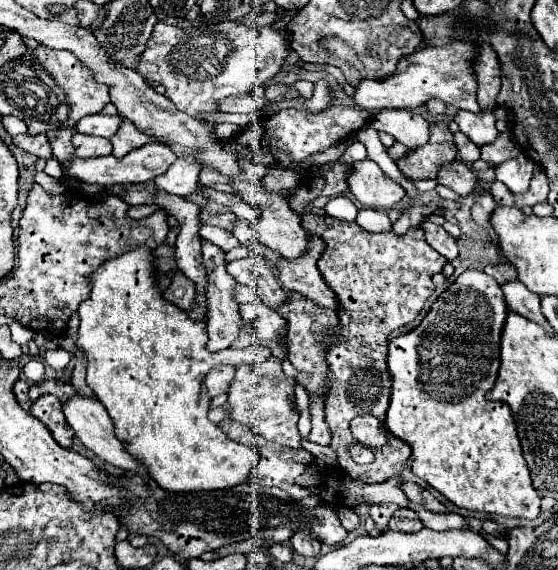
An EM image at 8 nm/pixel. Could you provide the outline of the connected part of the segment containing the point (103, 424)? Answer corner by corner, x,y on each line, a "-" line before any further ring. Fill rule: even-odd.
72,395
66,399
66,403
62,405
62,411
64,411
64,417
68,421
68,425
74,429
76,437
88,447
92,449
100,459
104,459
106,463
110,465
116,465
120,469
126,469
126,471
134,471
138,475
144,475
148,479
148,473
142,469
142,465
132,457
128,455
128,451
124,451
122,443
118,441
118,437
114,435
114,429
112,429
112,419
108,417
104,405
94,399
94,397
82,397
82,395

